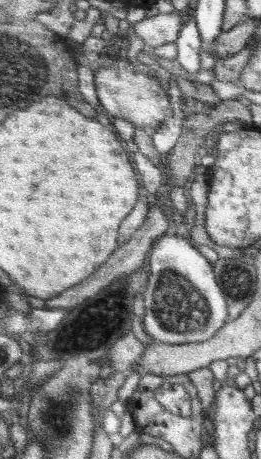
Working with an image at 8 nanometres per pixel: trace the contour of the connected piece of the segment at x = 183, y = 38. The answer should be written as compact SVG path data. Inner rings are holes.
M191 16L191 20L185 22L185 25L181 27L180 38L175 40L175 44L177 44L177 62L185 69L185 72L192 75L201 69L199 64L201 41L197 22Z

